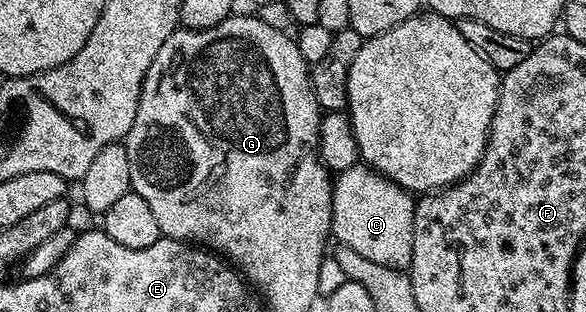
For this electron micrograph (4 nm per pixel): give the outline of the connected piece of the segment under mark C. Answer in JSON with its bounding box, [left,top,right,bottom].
[332,164,416,271]

